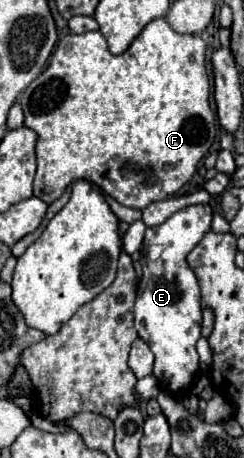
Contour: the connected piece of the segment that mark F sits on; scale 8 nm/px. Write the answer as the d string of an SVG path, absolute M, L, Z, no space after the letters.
M157 18L153 22L149 22L143 32L133 40L133 44L127 48L127 52L123 52L121 56L113 56L107 48L107 42L103 38L101 32L85 32L85 34L67 34L55 48L55 52L51 54L51 64L47 66L47 70L41 72L41 76L37 76L27 90L21 94L19 104L25 112L25 126L35 130L39 136L37 142L37 176L33 181L33 195L41 198L43 202L55 202L65 188L73 182L73 180L89 180L93 184L97 184L107 196L115 198L119 204L127 206L127 208L137 208L137 210L145 210L149 204L159 202L159 200L167 200L173 194L177 194L195 174L197 164L207 156L213 138L215 138L215 116L213 110L209 106L209 92L211 92L211 84L209 84L209 74L207 74L207 66L205 66L205 50L207 44L197 36L197 34L179 34L175 32L165 18Z

